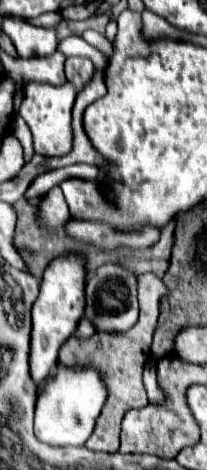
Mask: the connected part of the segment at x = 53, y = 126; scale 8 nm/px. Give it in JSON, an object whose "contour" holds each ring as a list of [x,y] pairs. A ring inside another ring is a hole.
{"contour":[[[67,57],[64,72],[67,74],[67,83],[61,87],[43,85],[43,83],[29,83],[23,89],[23,103],[19,109],[19,115],[27,121],[33,137],[35,153],[41,155],[65,155],[71,151],[71,105],[75,101],[77,91],[83,87],[85,81],[89,81],[89,75],[93,75],[95,67],[91,59],[87,57]],[[73,69],[73,73],[71,73]],[[79,69],[79,71],[77,71]],[[53,91],[53,95],[51,95]]]}

